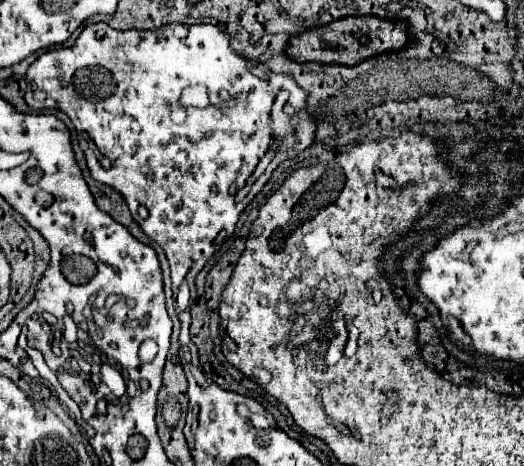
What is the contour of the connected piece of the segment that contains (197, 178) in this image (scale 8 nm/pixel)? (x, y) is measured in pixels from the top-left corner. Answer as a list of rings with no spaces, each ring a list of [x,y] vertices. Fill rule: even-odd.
[[[105,22],[89,24],[89,26],[83,28],[83,32],[79,34],[79,38],[75,40],[73,46],[67,46],[67,48],[63,46],[63,48],[55,48],[55,50],[43,52],[43,54],[29,66],[29,70],[27,70],[27,82],[29,82],[29,87],[24,95],[24,99],[27,105],[33,110],[43,108],[52,109],[56,106],[57,108],[61,108],[61,112],[65,112],[65,114],[71,118],[73,126],[75,126],[79,132],[87,132],[87,134],[93,138],[93,142],[97,144],[97,148],[101,150],[101,154],[107,154],[107,156],[111,158],[109,178],[107,178],[105,184],[113,186],[117,192],[123,194],[123,198],[127,200],[127,206],[129,206],[131,216],[135,218],[135,222],[143,228],[143,232],[145,232],[151,240],[155,240],[155,242],[165,250],[167,260],[169,260],[169,266],[171,266],[171,280],[173,280],[173,286],[179,286],[183,280],[195,282],[195,276],[197,276],[197,274],[203,270],[203,266],[213,258],[213,254],[217,252],[217,248],[219,248],[219,244],[223,242],[223,238],[233,234],[235,224],[237,224],[241,212],[245,210],[245,206],[255,198],[255,194],[259,194],[259,186],[255,186],[255,188],[251,188],[251,192],[249,192],[245,198],[241,198],[241,200],[237,198],[237,196],[239,196],[239,190],[241,190],[241,188],[245,186],[245,182],[251,178],[251,174],[253,174],[257,162],[269,152],[271,144],[277,144],[277,148],[279,148],[279,144],[281,144],[279,138],[273,136],[273,128],[271,128],[271,106],[273,106],[273,102],[275,102],[277,92],[279,92],[281,88],[285,88],[287,82],[293,82],[293,76],[291,76],[291,74],[277,74],[277,72],[271,72],[271,70],[269,70],[269,82],[267,82],[267,80],[255,76],[251,70],[247,70],[247,78],[237,78],[237,80],[231,84],[231,88],[229,88],[231,96],[235,96],[237,92],[247,92],[247,98],[245,98],[245,100],[235,100],[235,98],[231,98],[231,100],[225,102],[225,100],[221,100],[221,98],[217,96],[215,90],[211,90],[211,104],[209,104],[207,108],[187,110],[185,122],[177,124],[177,122],[171,120],[169,114],[171,114],[173,106],[181,106],[181,104],[179,104],[181,90],[179,90],[179,88],[175,88],[175,90],[167,88],[167,86],[171,86],[169,80],[167,80],[167,76],[183,76],[183,70],[181,70],[181,64],[175,64],[175,66],[173,66],[173,64],[151,64],[151,42],[231,42],[231,36],[229,36],[227,32],[223,32],[223,30],[219,30],[219,28],[213,26],[213,24],[195,24],[195,26],[189,26],[189,34],[183,36],[183,38],[175,38],[175,36],[171,36],[171,32],[169,32],[167,38],[163,38],[163,30],[161,30],[161,32],[159,32],[159,30],[157,30],[157,32],[155,32],[155,30],[153,30],[153,32],[147,32],[147,30],[145,30],[145,32],[143,32],[143,30],[125,30],[125,32],[121,32],[121,30],[113,30],[113,28],[107,26]],[[31,86],[37,86],[39,90],[43,90],[43,92],[47,94],[47,100],[45,100],[45,102],[35,102]],[[139,206],[145,206],[145,208],[147,208],[147,218],[143,218],[143,216],[139,214]]]

